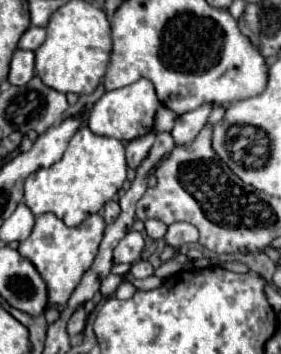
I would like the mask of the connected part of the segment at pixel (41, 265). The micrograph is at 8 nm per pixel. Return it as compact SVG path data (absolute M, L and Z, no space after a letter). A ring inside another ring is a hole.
M41 214L35 218L31 236L19 244L19 254L29 262L33 262L33 266L45 280L49 304L65 306L71 292L79 284L83 272L93 264L99 242L103 238L103 230L105 230L105 222L99 214L91 214L75 228L65 226L55 214Z

